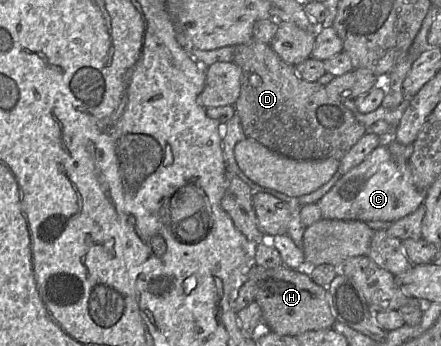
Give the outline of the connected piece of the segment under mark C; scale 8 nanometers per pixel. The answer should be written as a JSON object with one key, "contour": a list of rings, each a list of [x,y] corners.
{"contour":[[[380,143],[360,164],[342,175],[317,204],[324,219],[393,223],[417,210],[425,193],[413,182],[409,160],[396,161],[387,145]]]}

